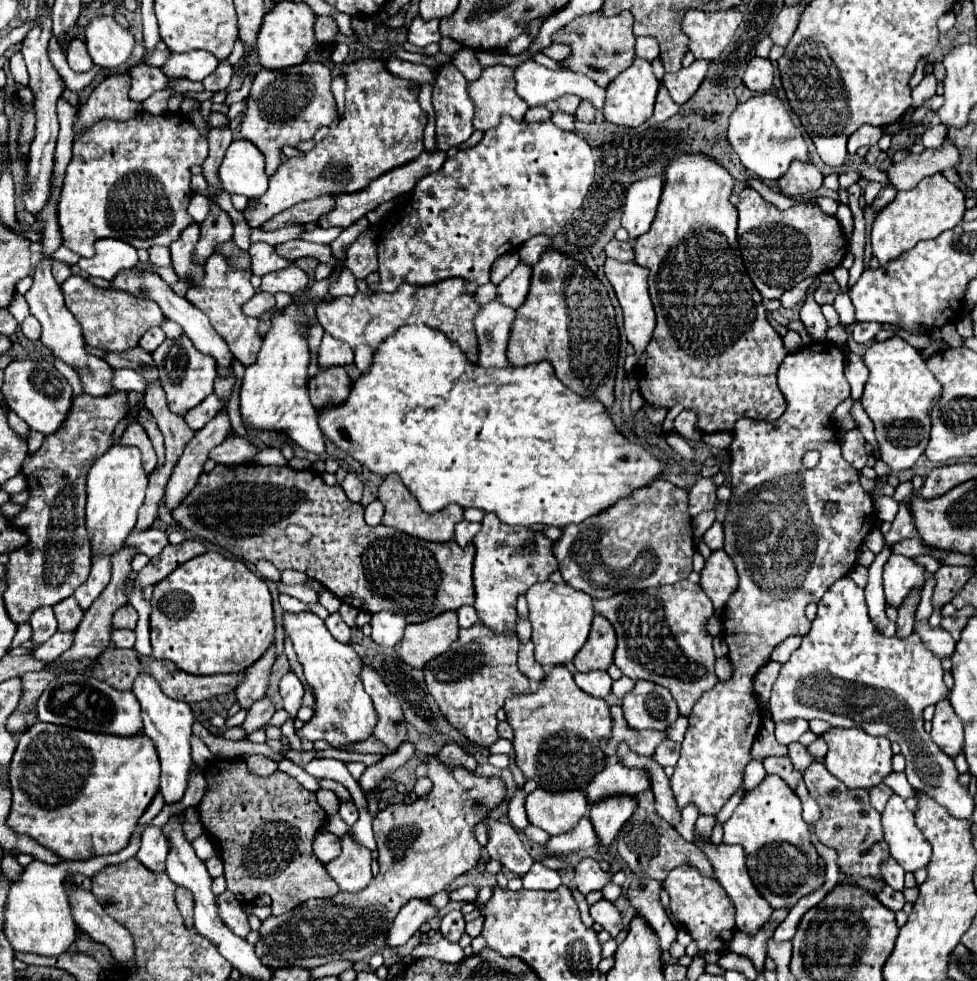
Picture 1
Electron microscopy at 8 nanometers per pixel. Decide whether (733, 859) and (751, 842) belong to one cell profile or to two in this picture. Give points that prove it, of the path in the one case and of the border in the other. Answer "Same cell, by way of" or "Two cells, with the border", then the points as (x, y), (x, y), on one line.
Two cells, with the border (723, 843), (741, 845), (749, 877), (753, 885), (759, 891), (760, 896), (774, 910)

